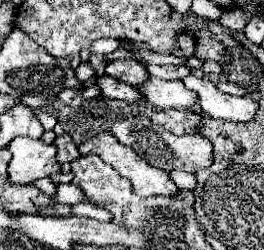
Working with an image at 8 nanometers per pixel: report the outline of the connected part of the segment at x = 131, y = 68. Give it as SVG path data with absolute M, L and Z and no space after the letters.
M116 59L116 61L110 61L106 65L106 75L122 81L122 83L128 83L132 87L136 85L142 85L142 81L148 81L148 71L142 63L138 63L136 59Z

